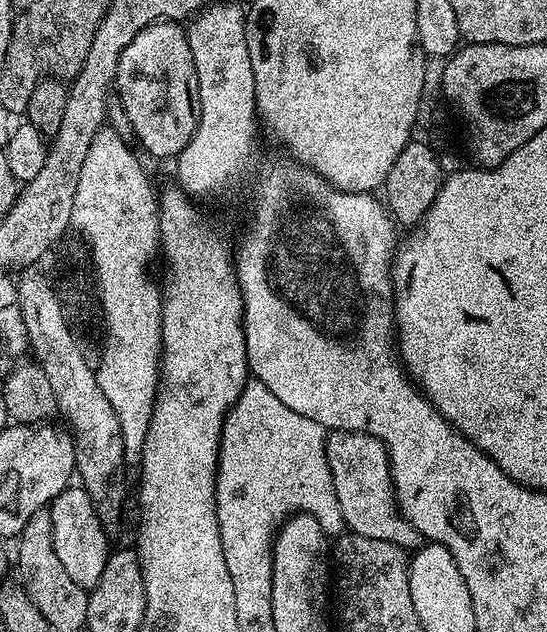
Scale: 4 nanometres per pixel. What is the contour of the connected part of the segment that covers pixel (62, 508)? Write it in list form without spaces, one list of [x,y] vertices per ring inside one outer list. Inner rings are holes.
[[[68,487],[51,500],[51,518],[53,519],[53,543],[57,557],[65,566],[65,571],[81,588],[90,591],[101,579],[105,563],[111,554],[111,546],[107,541],[108,530],[99,520],[91,497],[81,487]]]

